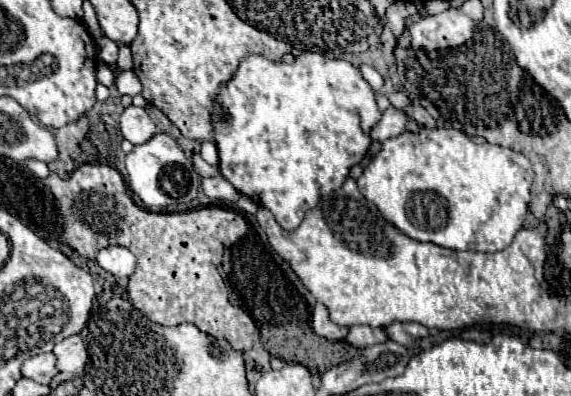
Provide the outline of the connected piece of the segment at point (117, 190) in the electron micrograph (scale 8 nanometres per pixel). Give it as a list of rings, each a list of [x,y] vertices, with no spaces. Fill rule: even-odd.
[[[81,165],[73,171],[69,179],[59,179],[57,175],[51,175],[43,179],[43,185],[49,187],[49,191],[55,195],[63,213],[63,241],[73,247],[81,257],[95,259],[97,251],[111,243],[127,247],[137,257],[137,267],[135,273],[129,277],[127,292],[133,305],[151,321],[165,327],[195,323],[203,333],[217,339],[227,339],[237,351],[249,351],[255,345],[255,323],[245,309],[229,303],[227,285],[217,269],[221,267],[223,247],[235,245],[248,233],[248,223],[239,213],[224,207],[201,207],[183,213],[155,213],[137,207],[129,197],[127,185],[119,171],[109,165]]]

